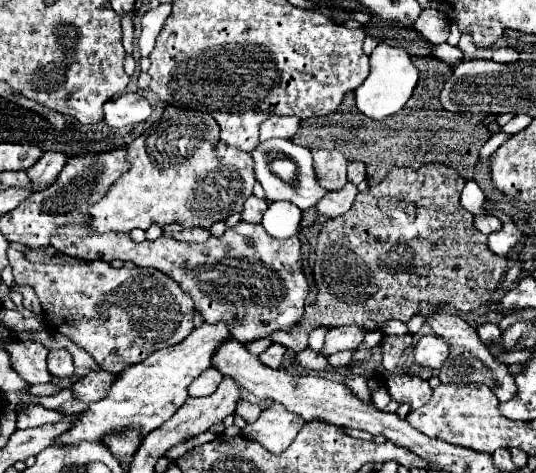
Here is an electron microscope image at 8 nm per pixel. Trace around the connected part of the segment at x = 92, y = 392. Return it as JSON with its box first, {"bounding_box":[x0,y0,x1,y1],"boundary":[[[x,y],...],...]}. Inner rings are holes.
{"bounding_box":[70,370,118,402],"boundary":[[[98,370],[98,372],[88,372],[84,378],[80,378],[76,384],[72,384],[70,388],[74,390],[76,398],[84,400],[84,402],[94,402],[104,398],[110,392],[110,386],[114,384],[114,380],[118,378],[118,374],[108,372],[108,370]]]}

